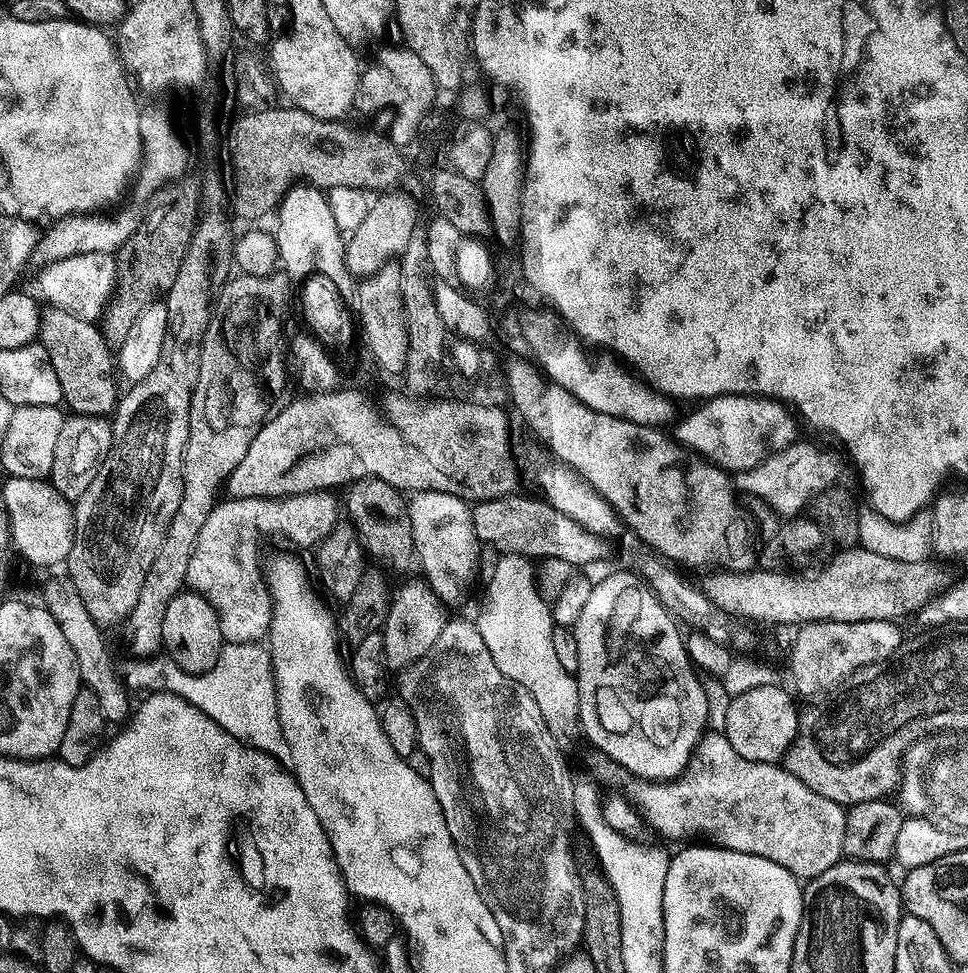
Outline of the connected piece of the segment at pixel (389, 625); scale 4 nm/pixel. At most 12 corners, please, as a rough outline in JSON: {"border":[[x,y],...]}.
{"border":[[423,579],[391,597],[384,662],[410,667],[450,619]]}

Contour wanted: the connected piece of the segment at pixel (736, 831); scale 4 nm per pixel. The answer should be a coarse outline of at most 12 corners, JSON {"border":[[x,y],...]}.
{"border":[[709,731],[669,782],[627,781],[660,832],[801,881],[844,856],[845,805]]}

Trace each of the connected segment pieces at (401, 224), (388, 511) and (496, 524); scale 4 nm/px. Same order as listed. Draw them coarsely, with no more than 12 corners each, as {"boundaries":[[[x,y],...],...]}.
{"boundaries":[[[392,190],[347,237],[354,278],[393,263],[418,231],[417,201]],[[357,480],[346,516],[364,552],[396,572],[414,564],[409,505]],[[509,494],[471,509],[481,545],[573,566],[607,554],[543,498]]]}

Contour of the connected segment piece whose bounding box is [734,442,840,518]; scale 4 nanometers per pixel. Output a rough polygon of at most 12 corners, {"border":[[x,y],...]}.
{"border":[[797,442],[735,473],[737,493],[796,518],[840,460]]}

